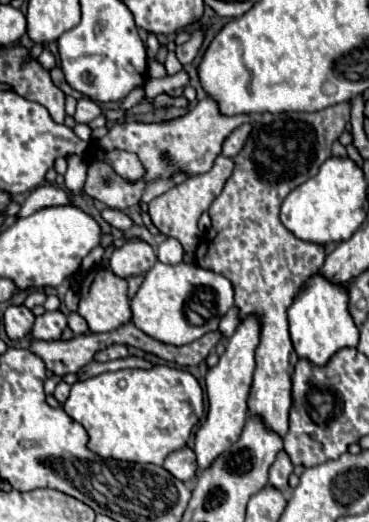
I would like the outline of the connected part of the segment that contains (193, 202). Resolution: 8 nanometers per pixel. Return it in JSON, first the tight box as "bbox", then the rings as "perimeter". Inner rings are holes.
{"bbox":[149,156,233,254],"perimeter":[[[219,156],[209,172],[191,176],[191,178],[185,180],[183,184],[173,186],[169,192],[165,192],[165,194],[153,198],[153,200],[149,202],[151,222],[153,222],[155,226],[165,226],[165,234],[177,238],[177,240],[183,244],[185,252],[187,252],[187,254],[193,254],[195,248],[197,248],[197,244],[199,244],[197,220],[199,220],[199,216],[211,206],[211,202],[215,200],[215,194],[223,190],[227,178],[231,176],[231,170],[233,170],[233,160],[227,158],[227,156]]]}

